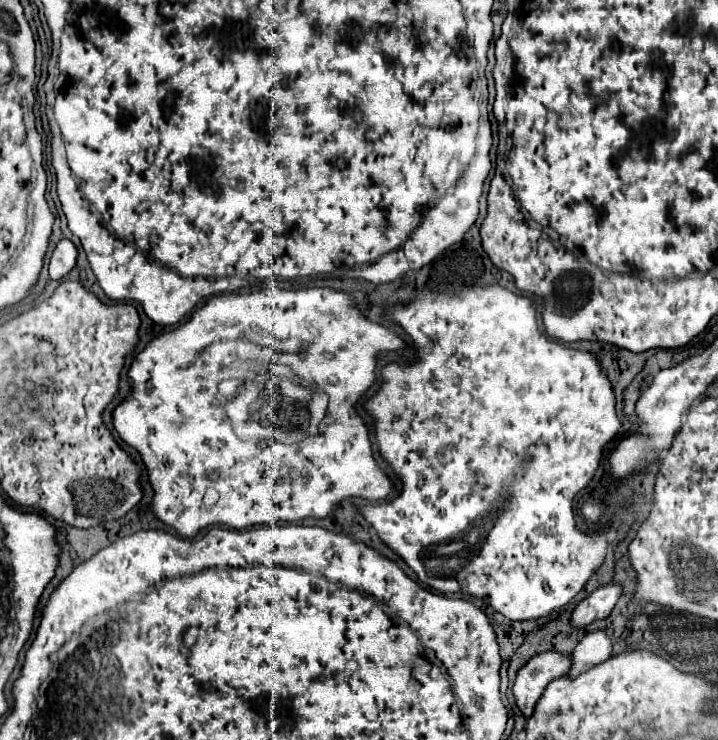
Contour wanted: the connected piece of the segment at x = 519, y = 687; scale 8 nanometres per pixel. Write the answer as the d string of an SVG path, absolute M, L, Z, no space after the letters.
M541 652L535 654L519 672L513 686L517 706L525 716L533 714L537 700L541 698L545 686L571 668L571 656L561 652Z

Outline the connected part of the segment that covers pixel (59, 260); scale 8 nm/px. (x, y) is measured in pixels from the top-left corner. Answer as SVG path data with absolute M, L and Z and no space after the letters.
M61 238L51 254L51 262L49 262L49 276L53 280L61 280L67 272L71 272L71 268L75 266L75 258L77 258L77 248L69 238Z

